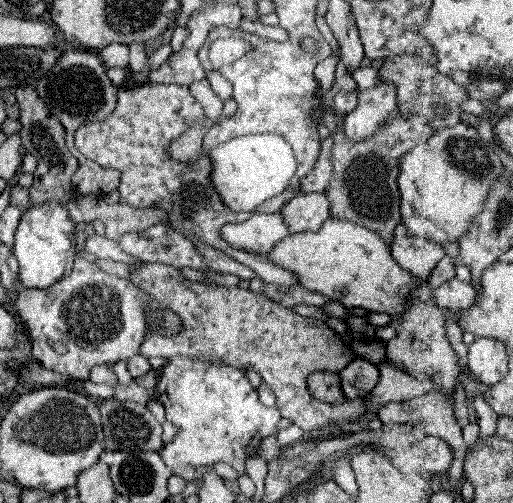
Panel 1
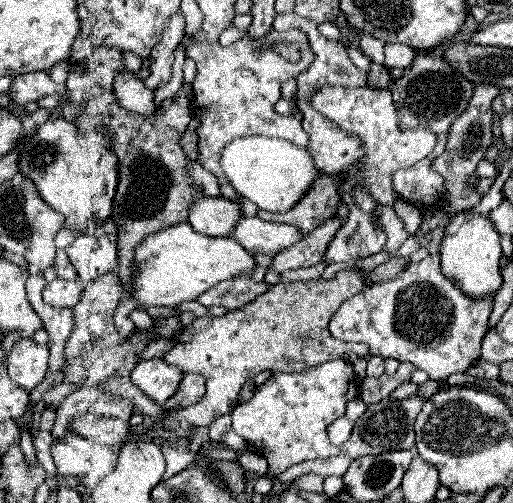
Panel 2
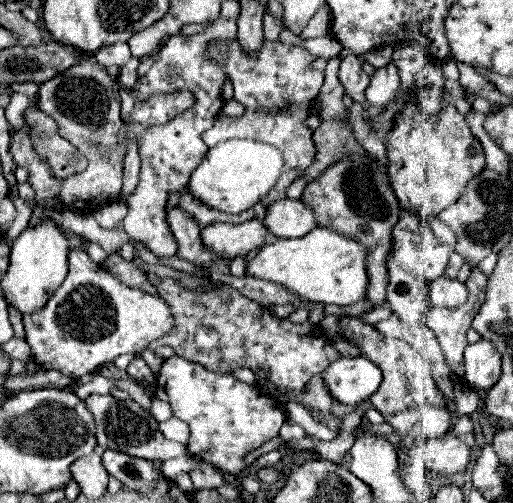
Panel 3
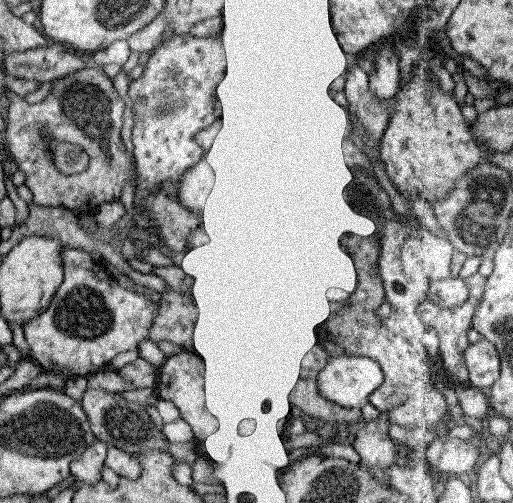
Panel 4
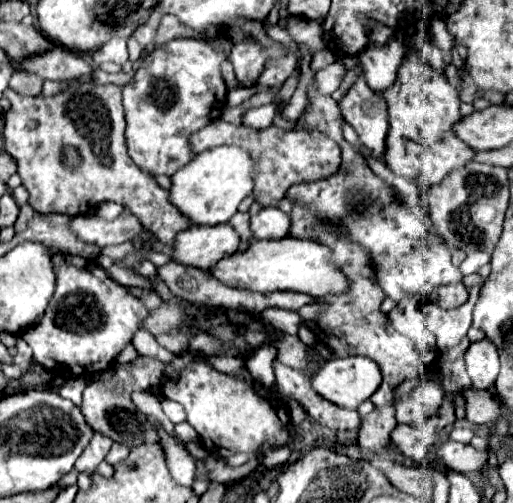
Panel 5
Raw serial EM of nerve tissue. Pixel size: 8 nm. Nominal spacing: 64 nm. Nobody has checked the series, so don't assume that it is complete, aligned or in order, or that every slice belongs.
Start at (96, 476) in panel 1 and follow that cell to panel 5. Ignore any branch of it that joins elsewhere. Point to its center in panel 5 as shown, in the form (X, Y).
(88, 462)

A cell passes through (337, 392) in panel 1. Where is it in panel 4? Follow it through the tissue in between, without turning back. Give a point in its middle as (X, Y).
(303, 393)

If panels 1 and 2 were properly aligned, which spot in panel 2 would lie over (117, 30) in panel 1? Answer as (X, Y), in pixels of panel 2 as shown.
(395, 30)

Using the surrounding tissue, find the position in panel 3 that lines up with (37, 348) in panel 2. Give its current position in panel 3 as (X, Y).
(475, 348)

